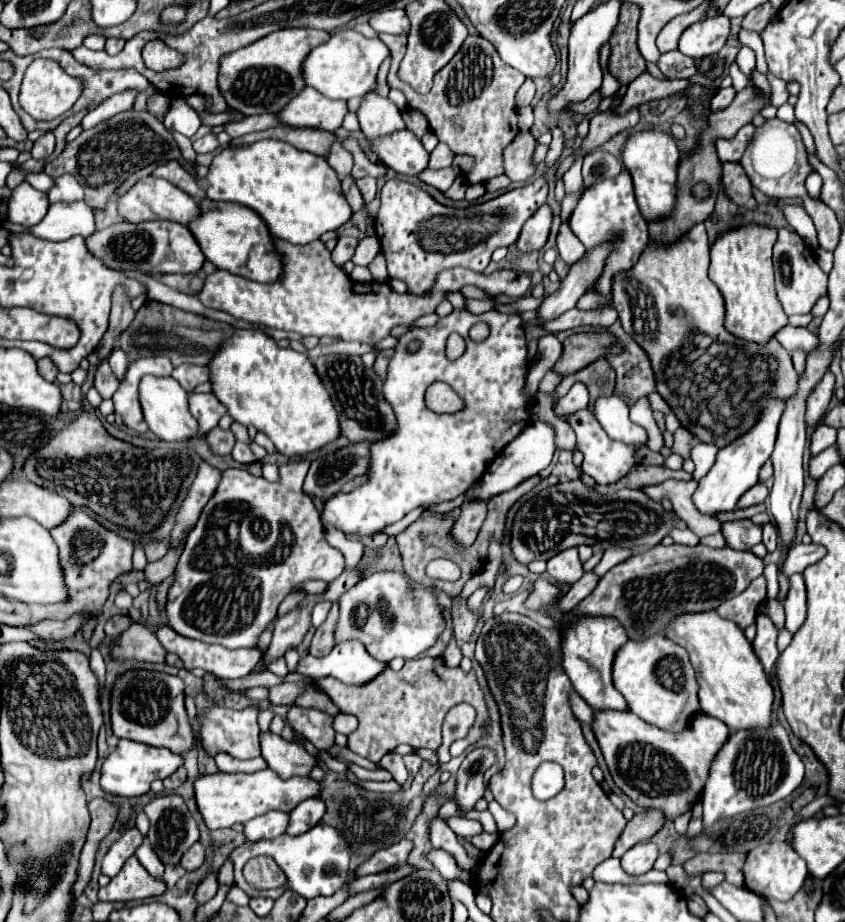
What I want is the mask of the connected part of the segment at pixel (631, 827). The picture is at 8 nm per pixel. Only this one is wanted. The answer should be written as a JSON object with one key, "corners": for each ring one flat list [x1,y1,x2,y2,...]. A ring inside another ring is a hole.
{"corners":[[647,809,643,813,633,815,633,819,627,821,623,833,619,835,619,841,615,843,613,855,623,857,623,853,627,849,631,849,635,843,651,839,663,825,665,825,665,817,663,817,663,813,659,813,655,809]]}

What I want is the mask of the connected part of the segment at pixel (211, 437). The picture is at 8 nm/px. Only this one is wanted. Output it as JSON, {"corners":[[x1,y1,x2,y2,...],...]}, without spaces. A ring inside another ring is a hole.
{"corners":[[219,427,211,429,209,433,205,433,201,439,207,441,207,445,211,447,211,451,215,455,229,455,231,449,233,449,233,443,235,443,235,437,231,431,223,431]]}

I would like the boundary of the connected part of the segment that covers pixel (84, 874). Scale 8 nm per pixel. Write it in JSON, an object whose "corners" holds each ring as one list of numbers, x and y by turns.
{"corners":[[93,799,89,803,89,813,91,813,91,825,89,825,89,833,87,833,87,841,83,845,83,853,79,857,79,869,77,869,77,879,71,887,71,899,73,903,83,895,85,887,91,881,91,873,95,867,95,855,99,851,99,845,103,841,103,837,109,835,109,831,113,829,117,815,119,815,119,807,107,799]]}

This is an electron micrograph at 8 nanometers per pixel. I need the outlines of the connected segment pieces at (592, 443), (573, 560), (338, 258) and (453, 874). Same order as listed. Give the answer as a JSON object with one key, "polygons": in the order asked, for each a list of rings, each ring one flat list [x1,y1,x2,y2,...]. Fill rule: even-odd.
{"polygons":[[[587,409,575,413,569,421,571,421,573,431,577,433,577,449,585,455,583,465,581,465,583,473,591,475,597,483,605,485,605,483,615,483,617,479,621,479,623,475,627,475,631,471,631,467,635,465,635,451,637,451,637,447,611,441,607,437,607,433,603,431,603,427,599,425,599,421,595,421,595,417]],[[565,549,547,561,547,575,559,585,573,585,583,577,577,549]],[[339,237,335,249,331,251,333,263,335,265,345,265,353,257,355,247,357,247,357,239,353,239,353,237]],[[433,849,429,853,429,861,439,869,439,873,445,877,445,879,461,879,463,883,473,883,473,877,469,873,461,873,455,865,455,859,453,855,449,855,447,851,441,851,441,849]]]}

